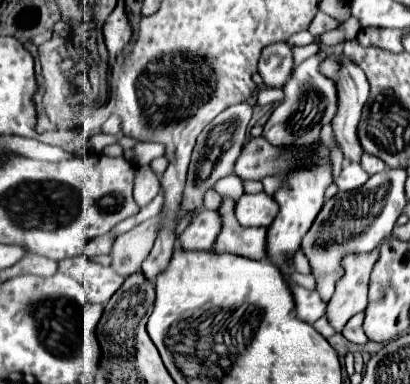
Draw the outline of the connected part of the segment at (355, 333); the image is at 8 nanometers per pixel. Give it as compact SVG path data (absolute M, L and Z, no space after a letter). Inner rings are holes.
M362 312L358 314L358 316L352 316L350 320L348 320L348 324L346 324L346 328L342 330L342 334L344 334L344 338L346 340L350 340L350 342L354 342L354 344L360 344L360 346L364 346L366 342L368 342L368 338L366 338L366 334L364 334L364 330L362 330Z

